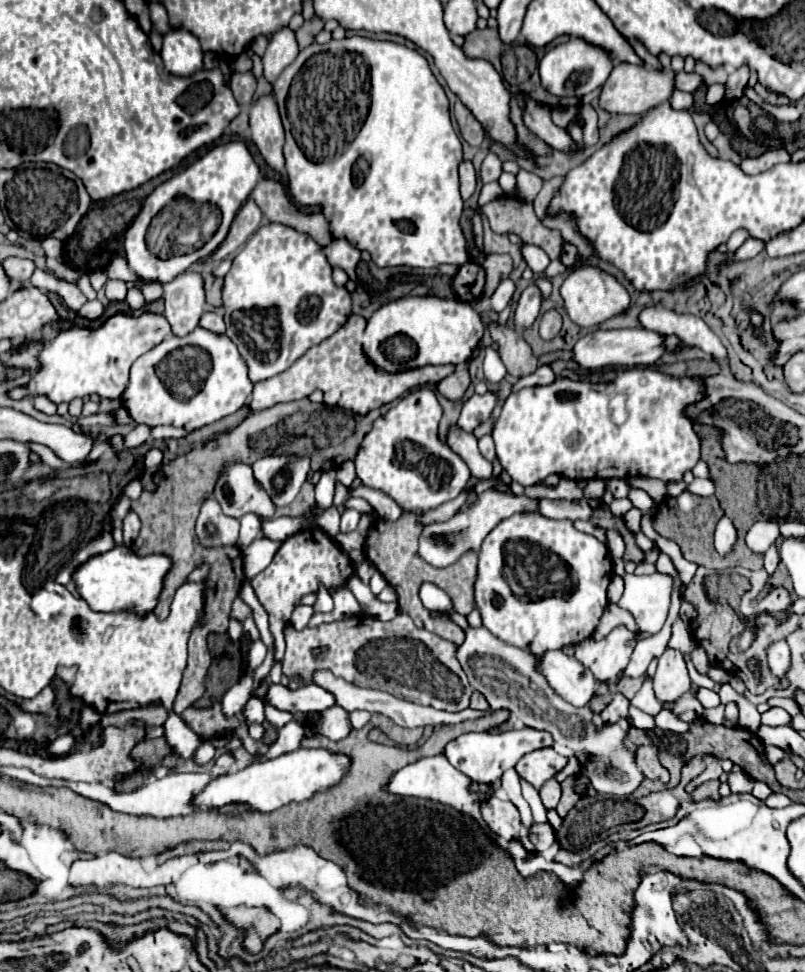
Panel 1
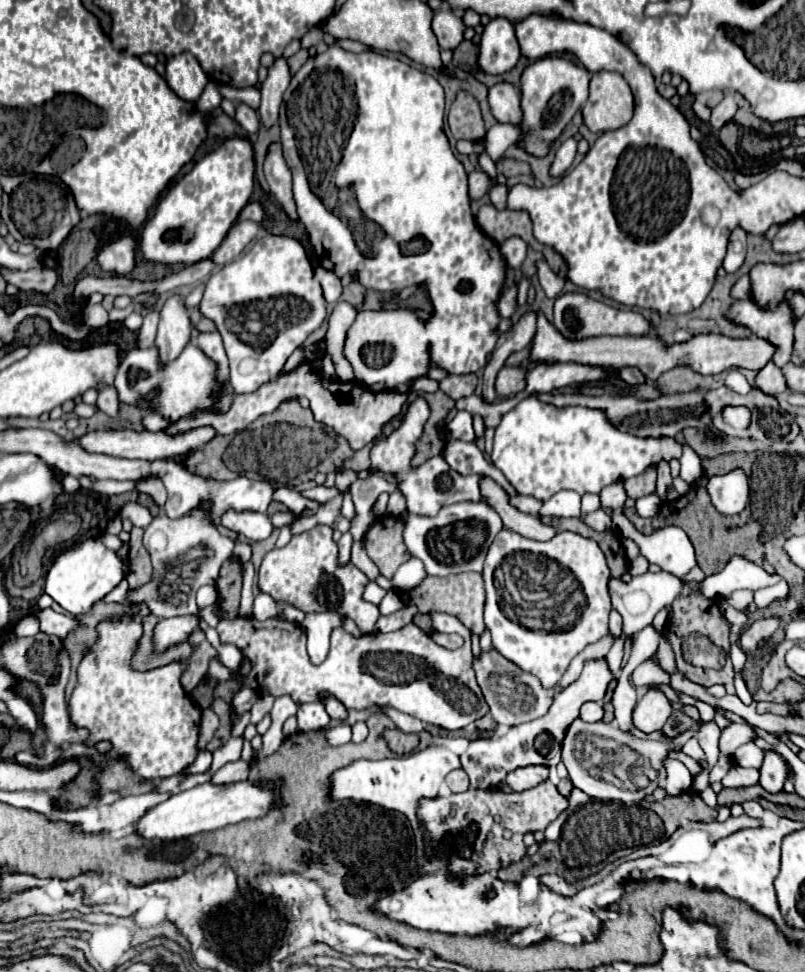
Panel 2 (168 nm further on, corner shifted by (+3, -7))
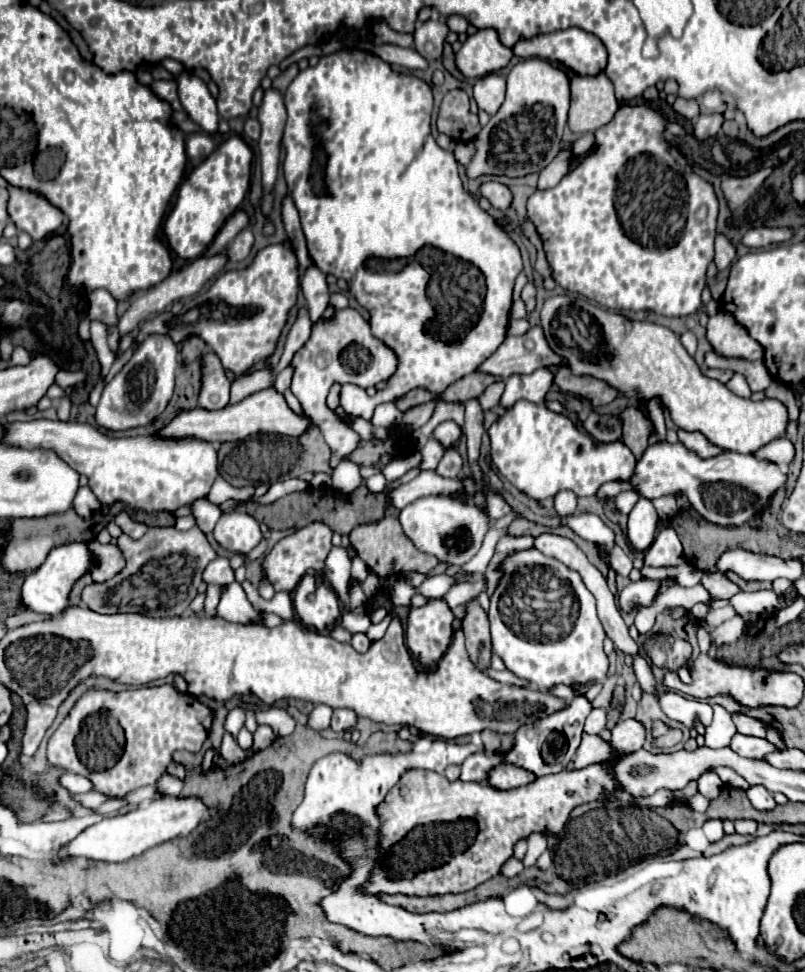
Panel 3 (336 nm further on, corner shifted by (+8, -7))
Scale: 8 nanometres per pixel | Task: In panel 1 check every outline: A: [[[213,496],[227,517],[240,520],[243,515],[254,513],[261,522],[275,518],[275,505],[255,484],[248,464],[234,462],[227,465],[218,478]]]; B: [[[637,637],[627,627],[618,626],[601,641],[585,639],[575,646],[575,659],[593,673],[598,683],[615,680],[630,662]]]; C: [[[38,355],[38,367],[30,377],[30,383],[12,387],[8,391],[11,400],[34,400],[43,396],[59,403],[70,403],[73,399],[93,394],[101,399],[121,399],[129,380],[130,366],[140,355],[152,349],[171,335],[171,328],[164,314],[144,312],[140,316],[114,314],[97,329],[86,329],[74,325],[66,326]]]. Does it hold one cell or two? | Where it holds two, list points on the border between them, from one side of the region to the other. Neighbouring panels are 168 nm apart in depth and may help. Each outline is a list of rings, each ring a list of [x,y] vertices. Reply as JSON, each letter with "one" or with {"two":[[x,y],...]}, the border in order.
{"A":"one","B":"one","C":"one"}

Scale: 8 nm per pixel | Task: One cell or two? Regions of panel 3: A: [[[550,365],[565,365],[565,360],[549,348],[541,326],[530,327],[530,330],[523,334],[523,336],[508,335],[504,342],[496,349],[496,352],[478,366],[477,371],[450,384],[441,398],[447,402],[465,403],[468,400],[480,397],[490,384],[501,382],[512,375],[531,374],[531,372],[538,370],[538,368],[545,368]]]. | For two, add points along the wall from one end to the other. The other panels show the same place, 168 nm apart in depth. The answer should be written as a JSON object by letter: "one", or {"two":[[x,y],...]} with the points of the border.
{"A":{"two":[[476,371],[498,375],[503,379]]}}

